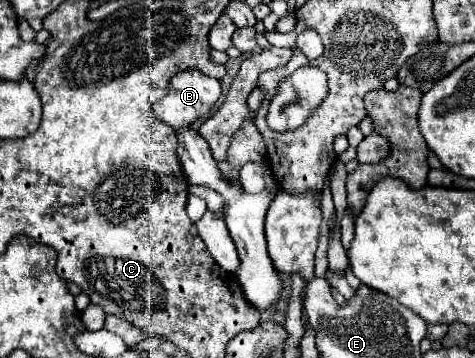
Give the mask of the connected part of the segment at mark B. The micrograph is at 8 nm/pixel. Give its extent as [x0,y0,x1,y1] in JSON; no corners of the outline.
[155,68,221,128]

